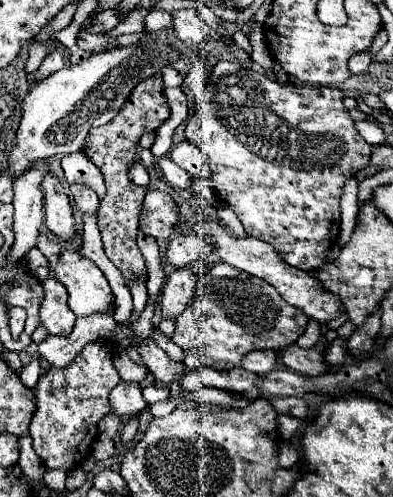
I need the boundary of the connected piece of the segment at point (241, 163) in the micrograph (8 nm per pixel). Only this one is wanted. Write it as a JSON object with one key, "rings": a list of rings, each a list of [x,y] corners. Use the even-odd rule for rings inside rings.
{"rings":[[[219,60],[213,66],[213,72],[211,72],[207,84],[203,86],[203,94],[199,94],[195,98],[195,114],[189,120],[189,124],[185,126],[185,136],[209,158],[211,180],[215,182],[215,190],[217,190],[219,198],[225,200],[231,206],[231,210],[237,214],[237,218],[245,226],[247,236],[269,242],[281,254],[281,258],[287,264],[291,264],[299,270],[305,270],[305,272],[309,272],[311,268],[321,268],[327,254],[329,254],[329,250],[331,250],[331,246],[337,242],[337,234],[339,234],[339,196],[341,196],[343,184],[351,174],[357,174],[361,168],[365,168],[367,162],[369,162],[369,156],[371,156],[371,146],[355,130],[355,124],[353,124],[349,112],[343,108],[341,100],[343,100],[343,92],[337,90],[337,88],[331,88],[331,86],[321,86],[319,88],[319,86],[281,84],[277,80],[269,80],[267,76],[263,76],[259,72],[253,72],[247,66],[241,66],[239,62]]]}

